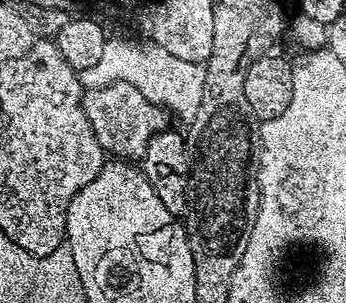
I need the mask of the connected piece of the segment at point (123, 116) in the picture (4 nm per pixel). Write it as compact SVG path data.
M115 81L88 90L82 98L82 107L95 125L96 133L106 148L116 158L125 161L139 161L146 155L146 149L160 128L168 123L168 112L144 97L139 89L125 81Z

